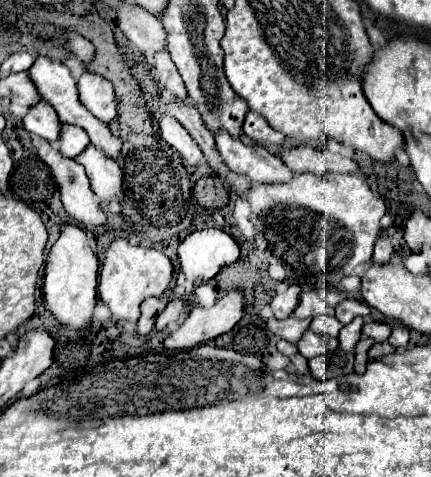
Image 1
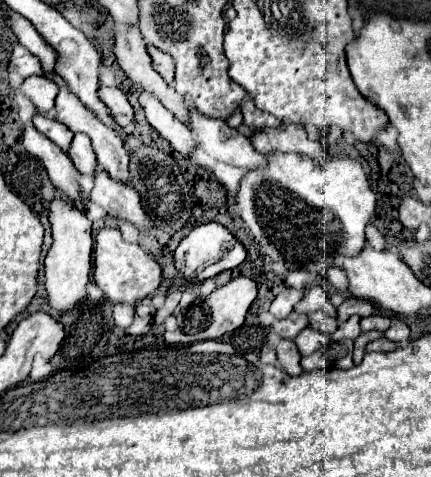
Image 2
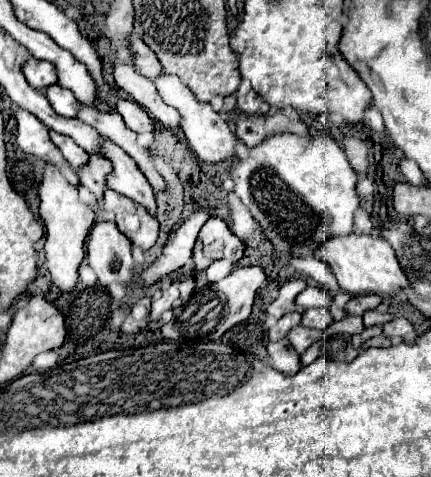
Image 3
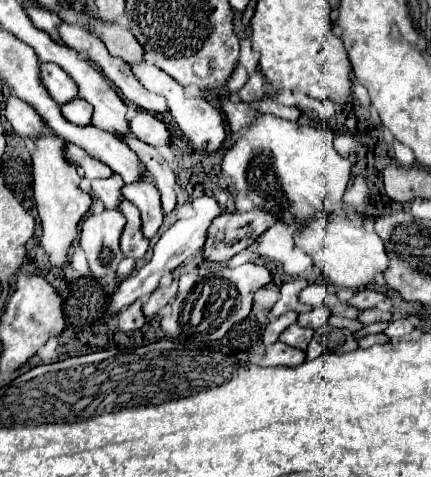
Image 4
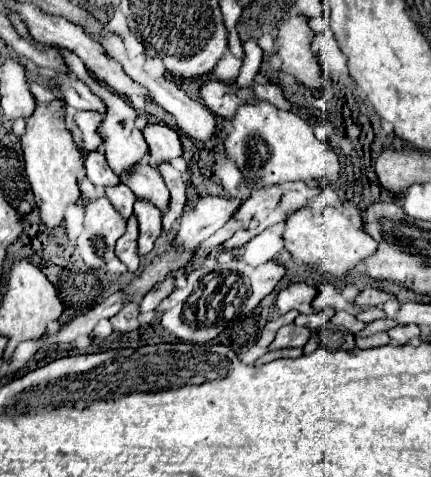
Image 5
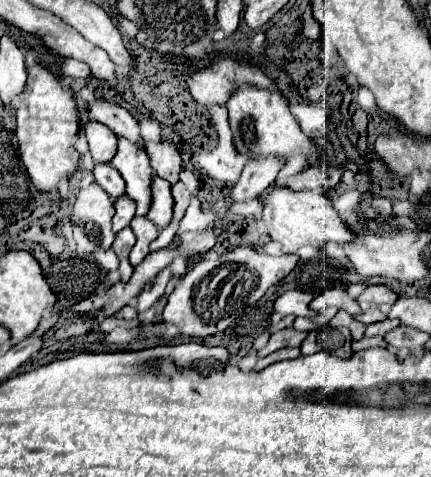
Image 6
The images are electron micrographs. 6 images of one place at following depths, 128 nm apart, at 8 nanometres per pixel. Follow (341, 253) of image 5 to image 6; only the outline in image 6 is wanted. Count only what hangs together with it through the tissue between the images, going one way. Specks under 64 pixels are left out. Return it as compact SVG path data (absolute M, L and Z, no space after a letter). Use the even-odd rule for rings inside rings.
M274 186L274 188L268 188L264 194L260 194L258 198L262 198L260 220L268 228L270 238L282 244L284 254L292 254L304 244L322 248L330 240L338 242L338 244L346 244L346 242L354 240L352 232L340 220L338 212L332 208L332 202L324 194L318 194L314 190L296 192L296 190L290 190L288 186L282 186L282 188Z

